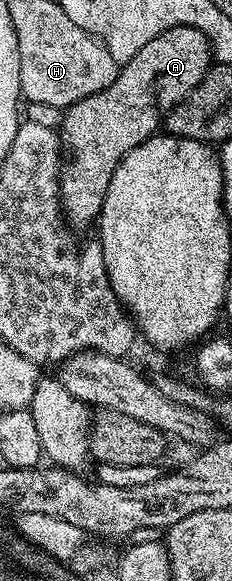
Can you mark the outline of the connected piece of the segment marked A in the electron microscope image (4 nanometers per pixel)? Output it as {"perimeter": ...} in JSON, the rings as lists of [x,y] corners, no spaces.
{"perimeter":[[[167,28],[167,32],[155,36],[155,40],[143,44],[133,59],[118,69],[117,79],[103,88],[103,92],[95,92],[67,107],[64,111],[65,119],[59,125],[59,133],[61,145],[67,151],[67,161],[61,171],[61,208],[70,227],[89,226],[92,222],[94,225],[100,219],[101,205],[107,196],[107,184],[111,184],[111,176],[115,168],[119,168],[123,156],[127,156],[131,148],[143,144],[162,129],[165,115],[187,96],[187,92],[191,92],[191,88],[195,88],[195,84],[199,84],[199,80],[203,80],[213,61],[213,49],[199,28]]]}

